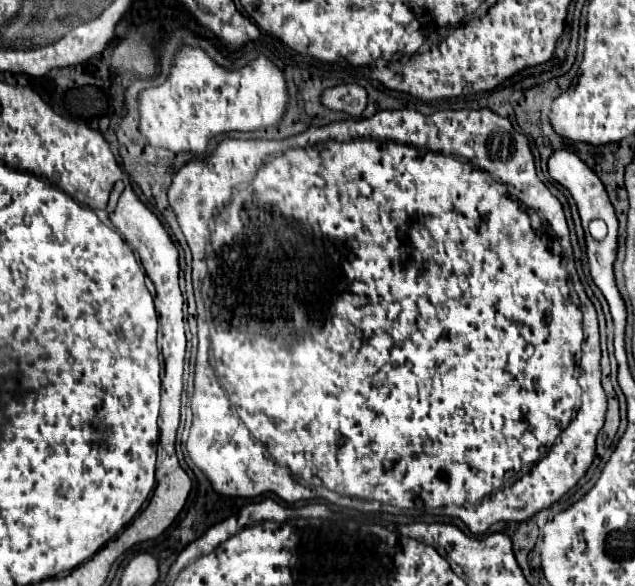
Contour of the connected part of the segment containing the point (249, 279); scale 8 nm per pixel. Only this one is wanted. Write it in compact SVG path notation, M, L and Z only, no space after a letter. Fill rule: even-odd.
M399 109L399 111L377 111L377 113L375 113L375 115L373 115L373 117L369 117L369 119L359 119L359 121L353 121L353 119L349 119L349 121L337 121L337 123L331 123L331 125L327 125L327 127L314 127L314 126L310 126L310 127L309 127L309 129L307 129L307 130L306 130L306 131L305 131L305 133L301 133L301 135L296 135L296 136L293 136L293 137L289 137L289 138L286 138L286 139L231 139L231 137L225 137L225 139L221 139L221 143L219 143L219 145L217 145L217 147L215 147L215 151L213 151L213 153L211 153L211 155L209 155L209 157L207 157L207 159L191 159L191 161L189 161L189 163L185 163L185 167L181 167L181 169L179 169L179 171L177 171L177 175L173 175L173 179L171 179L171 185L169 185L169 191L167 191L167 195L169 195L169 205L171 205L171 209L173 209L173 211L175 211L175 217L177 217L177 221L179 221L179 227L181 227L181 231L183 231L183 235L185 235L185 239L187 239L187 243L189 243L189 247L191 247L191 253L193 253L193 283L195 283L195 284L193 284L193 286L194 286L194 294L195 294L195 299L196 299L196 300L203 300L203 299L205 299L205 323L207 323L207 325L209 325L209 337L199 337L199 349L197 349L197 365L195 365L195 391L193 391L193 397L191 397L191 409L193 409L193 425L191 425L191 433L189 433L189 439L187 439L187 451L189 451L189 457L191 457L191 461L193 461L193 463L195 463L195 465L197 465L197 467L199 467L199 469L201 469L201 471L203 471L203 473L205 473L205 475L207 475L207 479L209 479L209 481L211 481L211 487L213 487L213 489L215 489L215 491L217 491L217 493L219 493L219 495L225 495L225 497L257 497L257 495L263 495L263 493L275 493L275 495L279 495L279 497L281 497L281 499L283 499L283 501L285 501L285 503L297 503L297 501L305 501L305 499L315 499L315 497L323 497L323 499L331 499L331 493L329 493L329 491L335 491L335 493L339 493L339 495L349 495L349 497L359 497L359 499L369 499L369 501L381 501L381 503L387 503L387 505L393 505L393 507L401 507L401 509L417 509L417 507L423 507L423 505L425 505L425 507L443 507L443 505L451 505L451 507L447 507L447 515L451 515L451 517L459 517L459 519L461 519L461 521L463 521L463 523L465 523L465 525L467 525L467 527L469 527L469 531L471 531L471 533L475 533L475 535L481 535L481 533L485 533L485 531L487 531L487 529L489 529L489 527L491 527L491 525L493 525L493 523L497 523L497 521L519 521L519 523L521 523L521 521L527 521L527 519L531 519L531 517L533 517L533 515L535 515L535 513L537 513L537 511L541 511L541 509L545 509L545 507L549 507L549 505L553 505L553 503L555 503L555 501L559 501L559 499L561 499L561 497L563 497L563 495L565 495L565 493L567 493L567 491L569 491L569 489L571 489L571 487L575 487L575 485L577 485L577 481L579 481L579 479L581 479L581 477L583 477L583 475L585 475L585 473L587 473L587 469L589 469L589 465L591 465L591 461L593 461L593 455L595 455L595 439L597 439L597 433L599 433L599 431L601 431L601 427L603 427L603 423L605 423L605 411L607 411L607 395L605 395L605 391L603 391L603 387L601 387L601 367L599 367L599 359L601 359L601 349L600 349L600 333L599 333L599 325L595 325L595 317L597 317L597 313L595 313L595 307L593 307L593 303L592 303L592 302L591 302L591 301L590 301L590 299L589 299L589 297L588 297L588 296L587 296L587 294L586 294L586 292L585 292L585 289L584 289L584 287L583 287L583 285L582 285L582 283L581 283L581 281L580 281L580 279L579 279L579 277L578 277L578 273L577 273L577 270L576 270L576 266L575 266L575 261L574 261L574 256L573 256L573 249L572 249L572 245L571 245L571 241L570 241L570 232L569 232L569 228L568 228L568 225L567 225L567 221L566 221L566 217L565 217L565 215L563 215L563 207L561 207L561 203L559 203L559 199L557 199L557 197L555 197L555 195L553 195L553 193L551 193L551 191L549 191L549 189L547 189L547 187L545 187L545 185L543 185L543 181L541 181L541 179L539 179L539 177L537 177L537 171L535 171L535 161L533 161L533 153L531 153L531 149L529 149L529 139L527 139L527 137L525 137L525 135L523 135L523 133L517 133L517 131L515 131L515 129L513 129L513 125L511 125L511 121L509 121L509 119L505 119L505 117L499 117L499 115L497 115L497 113L493 113L493 111L489 111L489 109L479 109L479 111L471 111L471 109L461 109L461 111L451 111L451 109L447 109L447 111L437 111L437 113L433 113L433 115L423 115L423 113L417 113L417 111L411 111L411 109ZM503 183L505 183L505 185L509 185L509 187L513 187L513 189L515 189L515 193L517 193L517 195L519 195L519 197L521 197L521 199L523 199L523 201L525 201L525 203L527 203L527 205L529 205L529 207L531 207L531 209L535 209L535 211L537 211L537 213L539 213L539 215L541 215L541 217L543 217L543 219L545 219L545 221L547 221L547 223L549 223L549 225L551 225L551 227L553 227L553 231L555 231L555 235L557 235L557 237L555 237L555 235L553 235L553 231L549 231L549 225L547 225L547 223L545 223L545 221L543 221L543 219L541 219L541 217L539 217L539 215L537 215L537 213L535 213L535 211L529 211L529 207L525 207L525 205L523 205L523 203L521 203L521 201L519 201L519 199L517 199L517 197L515 197L515 195L513 195L513 193L509 193L509 189L507 189L507 187L505 187L505 185L503 185ZM209 223L211 223L211 247L213 247L213 259L211 259L211 261L209 261L209 273L207 273L207 267L205 267L205 251L207 251L207 247L209 247ZM205 273L207 273L207 277L205 277L205 283L203 283L203 298L202 298L202 294L201 294L201 285L202 285L202 284L200 284L200 283L201 283L201 282L199 282L199 281L201 281L201 275L205 275ZM581 305L583 305L583 313L585 313L585 317L587 317L587 319L589 319L589 321L593 321L593 323L589 323L589 325L585 325L585 343L583 343L583 313L581 313ZM317 307L321 307L321 309L323 309L323 311L331 311L331 313L329 313L329 315L331 315L331 317L329 317L329 319L327 319L327 317L325 317L325 319L323 319L323 321L321 321L321 323L323 323L323 325L317 325L317 321L315 321L315 323L313 323L313 319L311 319L311 311L317 311ZM211 347L213 347L213 357L215 357L215 371L217 371L217 375L215 375L215 371L213 371L213 367L211 367L211 363L209 363L209 353L211 353ZM579 359L581 359L581 377L579 377L579 385L581 385L581 407L579 407L579 411L577 411L577 415L575 415L575 419L573 419L573 409L575 409L575 403L577 403L577 387L579 387L579 385L577 385L577 375L579 375L579 373L577 373L577 371L579 371ZM387 409L395 409L395 411L401 411L401 417L393 417L393 415L391 415L391 413L393 413L393 411L387 411ZM343 443L347 443L347 445L349 445L349 443L351 443L351 445L353 445L353 449L347 449L347 451L345 451L345 445L343 445ZM289 471L291 471L291 473L293 473L293 475L295 475L295 477L297 477L297 479L299 479L299 481L303 481L303 483L307 483L307 485L311 485L311 483L315 483L315 485L323 485L323 487L327 487L327 489L329 489L329 491L327 491L327 489L323 489L323 487L305 487L305 485L301 485L301 483L299 483L299 481L297 481L297 479L295 479L295 477L293 477L293 475L291 475L291 473L289 473ZM519 473L521 473L521 477L519 477L519 479L517 479L517 481L515 481L515 483L513 483L513 485L511 485L511 487L503 487L503 485L505 485L505 483L509 483L509 481L511 481L511 479L513 479L513 477L517 477L517 475L519 475Z

